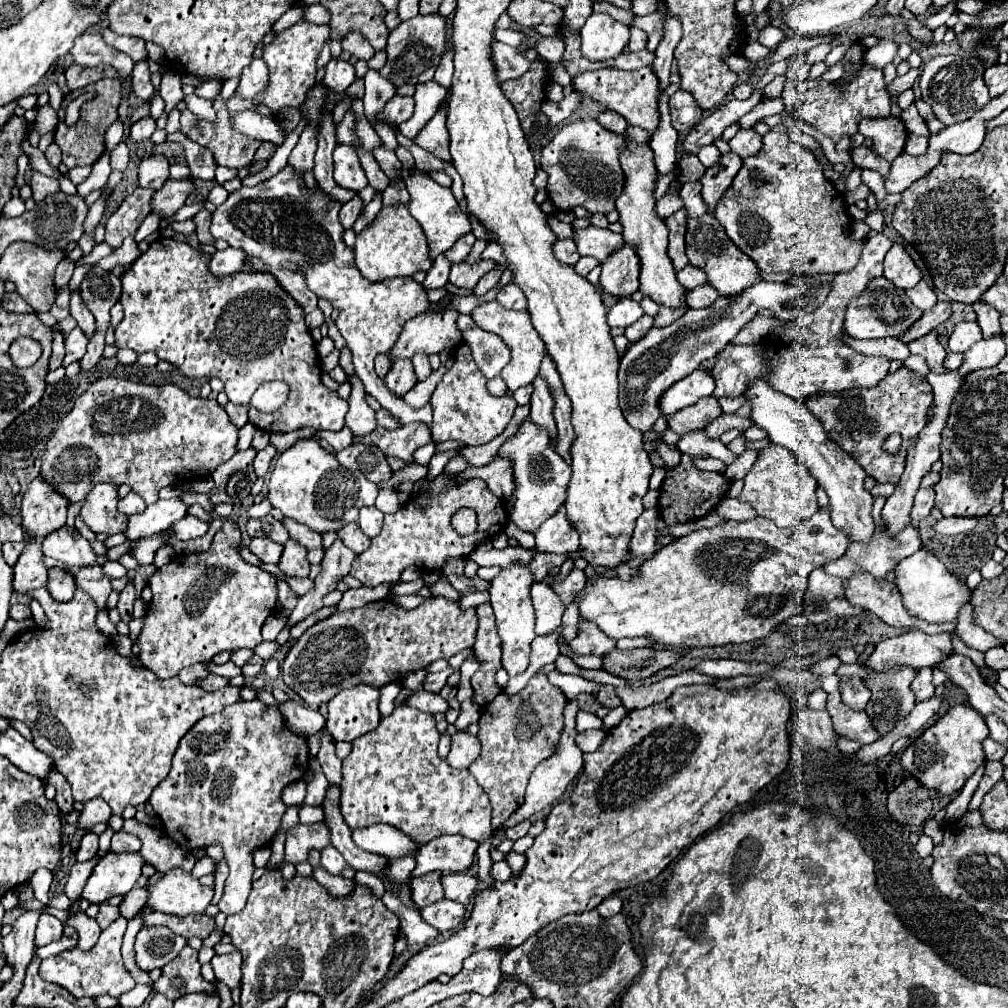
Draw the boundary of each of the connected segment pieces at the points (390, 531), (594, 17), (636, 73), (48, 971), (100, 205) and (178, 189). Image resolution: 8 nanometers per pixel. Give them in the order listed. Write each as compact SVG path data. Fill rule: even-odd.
M437 476L429 484L427 492L411 498L407 504L401 504L401 508L397 512L385 514L383 528L381 528L379 536L371 538L371 546L355 558L355 562L351 566L351 576L361 580L365 586L379 586L379 584L385 584L385 582L397 582L401 572L409 566L417 566L417 568L423 568L423 570L429 570L429 568L431 570L441 570L449 556L455 556L455 558L469 556L475 550L475 546L479 546L483 540L499 534L505 528L505 522L507 522L507 514L505 514L503 502L489 492L489 488L483 480L461 480L461 482L457 482L457 480L439 480L439 476ZM463 506L477 512L477 530L471 536L459 536L451 526L453 514Z
M593 12L585 26L581 28L581 52L585 54L585 58L589 60L607 60L607 58L615 58L617 54L623 52L623 48L629 42L629 26L623 26L621 22L613 20L609 14L605 12Z
M649 66L633 70L633 72L615 70L615 68L601 68L601 70L595 70L595 72L585 72L585 74L579 74L579 78L573 80L573 86L579 92L589 94L593 100L603 104L605 108L615 110L621 116L625 116L629 126L639 126L639 128L647 130L649 134L653 134L659 126L659 110L657 110L659 78L655 76L653 68L649 68Z
M117 918L107 930L101 932L99 942L93 950L83 952L79 948L71 948L71 950L57 954L57 956L49 956L49 958L41 960L41 978L63 986L75 998L97 998L101 994L109 994L109 996L119 998L121 994L133 990L135 980L125 970L123 958L121 958L121 942L123 942L125 928L127 928L127 920Z
M103 188L103 194L101 198L89 208L89 214L87 214L87 220L85 220L85 234L93 234L95 226L101 222L101 216L103 216L103 210L105 210L105 202L107 202L107 190Z
M183 178L183 180L167 180L165 186L161 190L155 192L153 200L151 200L151 206L153 206L153 212L159 212L161 214L161 220L173 216L187 200L187 196L195 190L195 184L193 184L193 178Z

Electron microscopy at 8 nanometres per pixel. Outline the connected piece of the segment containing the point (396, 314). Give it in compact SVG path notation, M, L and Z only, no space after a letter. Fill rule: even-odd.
M285 166L279 174L253 188L243 186L231 192L229 198L211 214L211 234L213 238L227 240L233 248L241 248L245 254L261 258L269 266L305 270L309 290L313 290L317 296L327 298L333 304L333 308L339 310L335 324L353 352L355 374L363 382L365 392L377 398L377 402L385 410L389 410L391 416L397 418L401 424L423 422L427 428L431 428L431 406L427 404L415 410L407 406L401 396L393 394L373 370L375 356L393 348L405 322L419 314L429 314L437 310L455 310L459 314L471 314L477 302L495 300L497 293L511 283L512 271L506 268L498 285L481 298L471 294L457 296L449 302L441 302L441 306L429 302L425 290L421 290L421 284L413 282L413 278L393 278L373 284L359 276L359 270L353 266L353 250L347 248L343 242L345 228L339 222L339 208L341 204L325 198L325 194L321 194L319 188L311 192L305 186L305 182L293 176L293 170Z

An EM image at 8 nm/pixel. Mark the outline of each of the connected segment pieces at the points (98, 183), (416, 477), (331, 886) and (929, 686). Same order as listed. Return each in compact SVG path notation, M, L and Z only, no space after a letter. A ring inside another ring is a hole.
M105 151L93 164L92 170L88 178L81 184L77 185L77 193L85 198L93 190L102 189L108 181L112 171L110 166L110 154Z
M409 464L409 466L405 466L403 470L393 472L393 476L391 476L387 482L383 482L383 484L387 484L387 488L393 488L393 486L397 486L397 484L401 484L401 482L419 482L419 480L425 478L425 474L427 474L427 466Z
M315 866L313 868L313 878L337 898L343 898L345 894L349 894L353 890L353 886L355 886L355 880L345 880L341 876L333 876L323 866Z
M921 668L919 674L917 674L917 678L915 678L913 684L911 684L911 690L913 690L913 694L915 694L917 700L927 700L927 698L931 698L931 696L935 694L935 686L933 686L933 678L931 678L931 670Z

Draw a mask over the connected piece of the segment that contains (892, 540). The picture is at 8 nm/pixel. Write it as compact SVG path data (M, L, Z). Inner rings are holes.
M875 498L875 504L873 504L873 520L875 520L875 532L871 536L871 542L851 542L847 552L837 560L837 562L831 562L829 566L825 566L825 572L827 574L833 574L833 576L839 576L839 578L851 578L853 574L861 572L861 574L871 574L875 580L883 580L887 576L887 572L891 572L891 568L897 566L897 562L901 562L903 558L907 558L909 554L917 552L919 546L921 546L921 536L919 536L919 530L908 525L903 532L895 534L895 536L889 536L887 534L887 528L885 528L885 522L881 518L881 510L883 510L883 504L885 504L885 498Z

